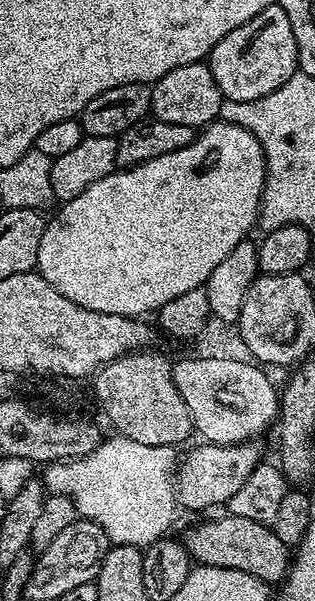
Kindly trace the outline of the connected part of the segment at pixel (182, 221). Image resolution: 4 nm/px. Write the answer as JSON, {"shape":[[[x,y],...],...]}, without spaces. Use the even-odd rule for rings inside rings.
{"shape":[[[219,119],[205,126],[195,136],[194,141],[188,143],[188,147],[180,147],[180,151],[160,155],[142,165],[135,165],[133,169],[118,169],[109,173],[104,179],[96,179],[96,183],[92,183],[92,187],[80,191],[80,195],[76,195],[76,199],[61,202],[60,208],[62,210],[54,218],[51,216],[47,220],[46,230],[40,239],[37,272],[41,273],[44,279],[48,279],[48,283],[52,283],[52,287],[56,287],[56,291],[60,291],[60,295],[72,299],[72,303],[85,309],[104,311],[108,315],[136,318],[146,315],[142,313],[153,314],[161,305],[168,303],[168,299],[176,299],[176,295],[184,295],[184,291],[203,288],[208,275],[212,275],[212,271],[216,271],[217,265],[223,259],[228,259],[228,251],[232,251],[232,247],[241,243],[249,234],[246,232],[250,228],[252,230],[255,228],[265,182],[266,160],[256,135],[252,135],[250,129]]]}

